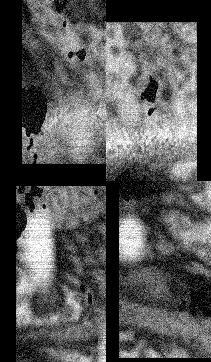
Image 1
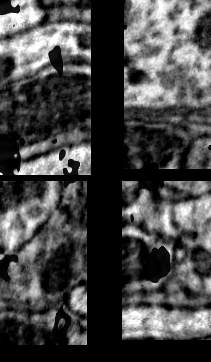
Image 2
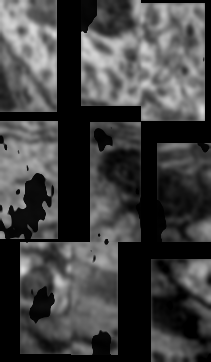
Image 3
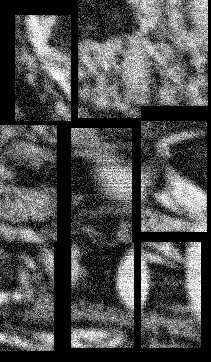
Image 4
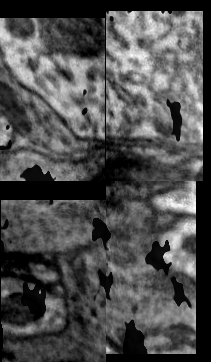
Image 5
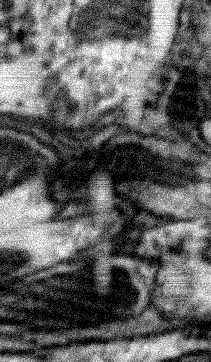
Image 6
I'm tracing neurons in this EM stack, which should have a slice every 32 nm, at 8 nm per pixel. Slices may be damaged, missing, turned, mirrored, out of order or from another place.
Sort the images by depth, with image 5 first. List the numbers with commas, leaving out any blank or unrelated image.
5, 3, 1, 4, 6, 2

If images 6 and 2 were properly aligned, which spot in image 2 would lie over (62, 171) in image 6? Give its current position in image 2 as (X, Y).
(187, 149)

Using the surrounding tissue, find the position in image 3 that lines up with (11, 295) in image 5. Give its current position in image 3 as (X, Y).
(31, 269)

